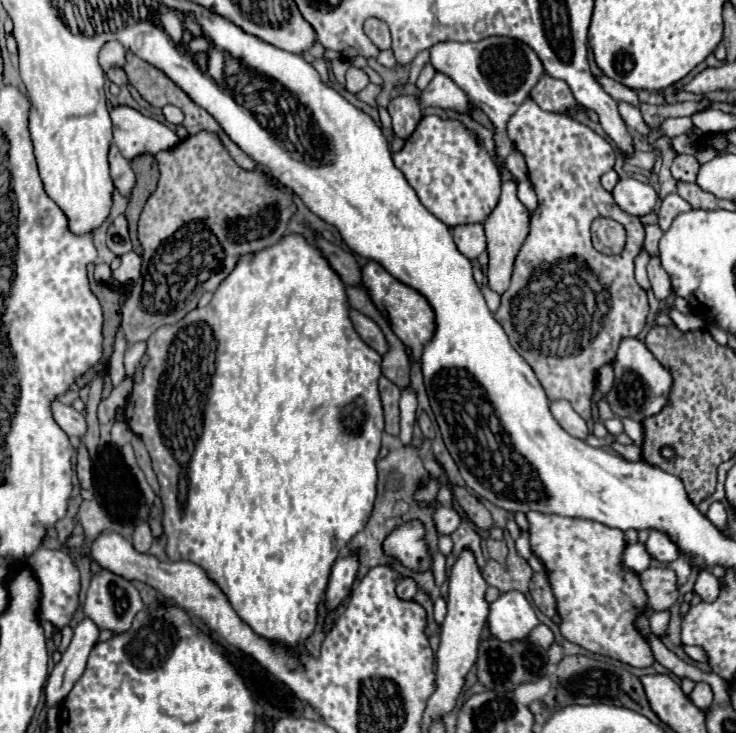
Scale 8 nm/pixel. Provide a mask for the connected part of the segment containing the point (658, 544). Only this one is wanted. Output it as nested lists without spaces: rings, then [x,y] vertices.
[[[660,530],[650,532],[646,548],[660,562],[672,562],[680,556],[680,548],[676,546],[676,542],[672,542],[670,536],[666,532],[660,532]]]

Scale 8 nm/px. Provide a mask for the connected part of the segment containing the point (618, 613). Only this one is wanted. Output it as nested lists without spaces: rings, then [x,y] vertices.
[[[526,512],[526,518],[530,524],[528,532],[530,532],[532,554],[542,560],[550,586],[556,596],[558,614],[562,618],[560,622],[562,636],[582,646],[584,650],[616,658],[634,668],[648,668],[654,662],[654,654],[648,640],[640,634],[640,630],[634,624],[636,618],[644,614],[648,598],[644,596],[640,576],[634,570],[626,568],[622,562],[622,554],[626,548],[624,532],[592,520],[580,520],[568,516],[544,516],[542,512]]]

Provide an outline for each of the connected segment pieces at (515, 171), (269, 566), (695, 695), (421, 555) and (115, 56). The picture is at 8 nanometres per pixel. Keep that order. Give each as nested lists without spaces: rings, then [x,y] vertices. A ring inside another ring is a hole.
[[[514,150],[508,160],[506,160],[506,168],[508,172],[516,178],[516,180],[526,180],[528,178],[528,170],[526,170],[526,164],[524,164],[524,156],[520,156],[518,150]]]
[[[302,234],[282,236],[276,244],[272,244],[272,248],[264,248],[252,256],[240,256],[240,264],[236,264],[236,268],[224,278],[224,284],[220,284],[214,292],[208,306],[194,308],[176,324],[162,326],[148,338],[148,364],[144,366],[144,378],[140,384],[134,384],[124,408],[130,430],[142,438],[146,450],[150,452],[152,468],[158,474],[160,498],[164,502],[168,558],[172,562],[188,560],[202,566],[228,596],[238,616],[256,634],[286,646],[296,646],[312,634],[332,564],[338,552],[368,522],[377,495],[376,459],[384,430],[384,414],[378,394],[382,356],[360,340],[348,312],[350,304],[346,286],[340,276],[332,272],[332,266],[324,260],[320,248],[308,242]]]
[[[698,682],[696,684],[696,688],[690,692],[690,700],[696,704],[696,706],[700,706],[704,712],[710,708],[710,704],[712,704],[712,690],[710,690],[710,686],[706,684],[706,682]],[[704,698],[704,700],[702,700]],[[702,700],[702,702],[700,702]],[[706,706],[706,708],[704,708]]]
[[[408,520],[396,526],[384,540],[384,554],[392,556],[412,572],[432,568],[432,552],[426,544],[426,530],[420,520]]]
[[[106,42],[100,50],[100,66],[104,72],[108,72],[114,66],[124,66],[126,50],[120,42]]]

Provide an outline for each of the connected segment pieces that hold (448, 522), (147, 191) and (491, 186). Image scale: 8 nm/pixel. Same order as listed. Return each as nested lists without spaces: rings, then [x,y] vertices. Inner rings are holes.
[[[444,506],[436,510],[436,528],[440,534],[452,534],[462,520],[462,514],[454,506]]]
[[[138,156],[132,162],[132,170],[136,172],[136,186],[132,190],[128,208],[126,208],[126,218],[128,218],[128,226],[130,226],[130,236],[136,242],[136,228],[138,228],[138,218],[140,212],[148,200],[148,196],[156,190],[158,184],[158,166],[154,156]]]
[[[424,116],[404,148],[394,154],[394,164],[416,190],[420,202],[448,226],[484,222],[498,204],[500,172],[478,136],[458,120]]]

